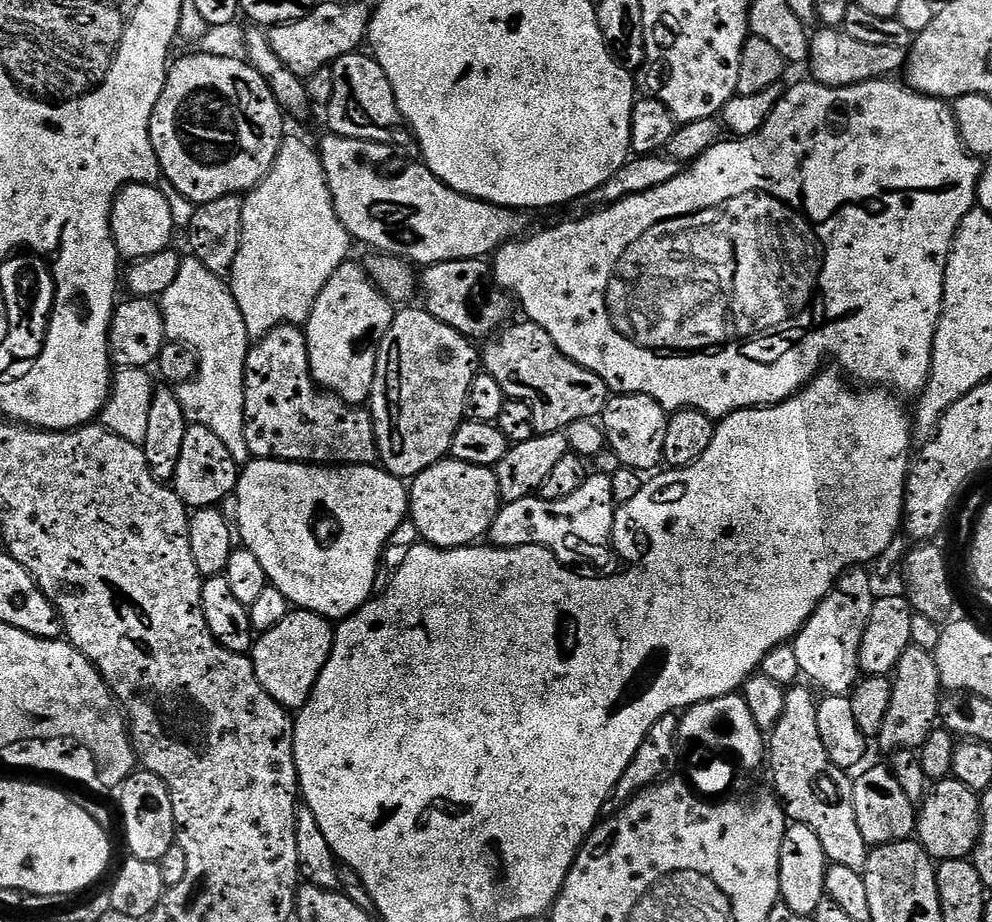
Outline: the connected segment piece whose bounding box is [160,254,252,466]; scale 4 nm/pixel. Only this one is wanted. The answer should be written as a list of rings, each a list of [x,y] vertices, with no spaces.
[[[187,255],[180,261],[178,275],[173,285],[160,297],[163,325],[166,326],[165,339],[169,343],[187,344],[196,353],[198,367],[196,379],[189,380],[186,385],[186,411],[189,425],[206,426],[206,430],[214,430],[226,450],[234,457],[237,465],[248,463],[250,457],[246,446],[244,433],[244,367],[251,343],[251,336],[246,330],[242,312],[238,309],[237,300],[233,296],[231,287],[220,276],[211,274],[195,256]]]

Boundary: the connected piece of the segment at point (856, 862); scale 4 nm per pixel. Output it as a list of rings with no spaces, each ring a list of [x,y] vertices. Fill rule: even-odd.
[[[793,686],[787,689],[786,710],[782,718],[776,720],[766,740],[766,764],[767,767],[772,767],[772,780],[776,783],[774,792],[791,823],[810,826],[810,830],[814,830],[815,836],[822,841],[822,850],[826,850],[831,863],[863,872],[864,867],[868,865],[870,846],[866,838],[862,838],[862,830],[858,830],[858,814],[854,814],[852,797],[853,781],[845,769],[830,762],[830,754],[826,754],[826,746],[822,746],[822,738],[818,735],[817,693],[811,687],[804,687]]]

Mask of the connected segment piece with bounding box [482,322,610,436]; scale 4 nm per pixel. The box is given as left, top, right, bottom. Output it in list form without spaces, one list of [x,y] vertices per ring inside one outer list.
[[[531,322],[523,323],[505,327],[482,348],[483,371],[489,372],[494,382],[502,386],[505,397],[526,402],[526,406],[530,406],[534,430],[541,436],[563,432],[570,426],[570,422],[578,422],[578,418],[596,420],[603,417],[604,408],[610,399],[606,382],[602,382],[598,374],[566,358],[566,354],[558,350],[554,338],[550,338],[542,326]]]

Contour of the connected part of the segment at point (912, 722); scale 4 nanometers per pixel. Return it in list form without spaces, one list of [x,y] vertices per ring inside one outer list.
[[[908,648],[896,667],[892,680],[890,710],[886,710],[886,722],[882,722],[878,737],[878,743],[885,748],[886,753],[919,750],[932,729],[937,727],[941,699],[942,689],[935,655],[921,648]]]

